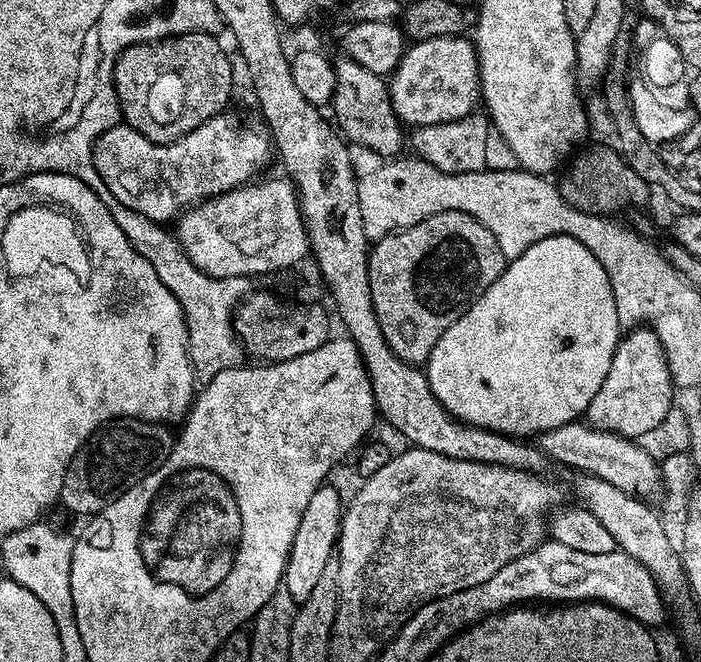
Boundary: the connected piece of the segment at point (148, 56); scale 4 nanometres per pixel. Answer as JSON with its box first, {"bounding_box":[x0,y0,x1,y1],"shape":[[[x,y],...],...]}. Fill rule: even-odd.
{"bounding_box":[112,32,232,144],"shape":[[[187,32],[181,36],[168,36],[165,40],[151,40],[149,44],[135,44],[120,53],[112,71],[112,81],[123,123],[150,138],[150,142],[172,144],[212,116],[221,115],[232,96],[232,64],[216,38],[206,32]]]}

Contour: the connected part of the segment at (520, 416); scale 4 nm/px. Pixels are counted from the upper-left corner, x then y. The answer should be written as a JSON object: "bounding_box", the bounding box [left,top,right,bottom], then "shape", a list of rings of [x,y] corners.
{"bounding_box":[426,236,621,438],"shape":[[[551,236],[542,238],[542,242],[534,242],[534,246],[527,248],[518,258],[507,261],[503,274],[449,326],[442,338],[438,338],[426,365],[426,375],[430,390],[434,390],[434,398],[438,398],[447,412],[463,424],[489,428],[513,438],[536,438],[542,432],[579,421],[587,413],[594,394],[598,394],[598,386],[602,386],[602,378],[606,378],[606,370],[610,370],[610,362],[621,335],[618,310],[610,290],[610,278],[606,278],[602,262],[598,262],[598,258],[594,258],[594,254],[590,254],[582,242],[569,236]]]}

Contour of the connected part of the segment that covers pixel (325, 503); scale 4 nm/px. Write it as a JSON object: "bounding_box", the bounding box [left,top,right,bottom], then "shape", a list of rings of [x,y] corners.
{"bounding_box":[282,482,346,604],"shape":[[[325,482],[310,498],[302,513],[302,522],[298,522],[297,533],[294,542],[291,544],[287,565],[284,568],[284,579],[282,581],[283,591],[288,592],[298,604],[306,600],[307,595],[314,590],[319,575],[325,570],[328,563],[331,563],[340,537],[340,523],[344,517],[346,507],[345,501],[340,501],[340,492],[331,488],[331,483]]]}

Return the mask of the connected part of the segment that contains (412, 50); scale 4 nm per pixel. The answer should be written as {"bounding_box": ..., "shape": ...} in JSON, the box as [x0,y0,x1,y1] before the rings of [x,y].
{"bounding_box":[390,35,481,129],"shape":[[[467,35],[434,36],[429,40],[415,41],[405,51],[400,65],[390,77],[390,95],[392,109],[405,125],[412,124],[413,129],[425,128],[431,124],[445,124],[469,116],[477,111],[481,103],[480,60],[476,56],[476,45]]]}

